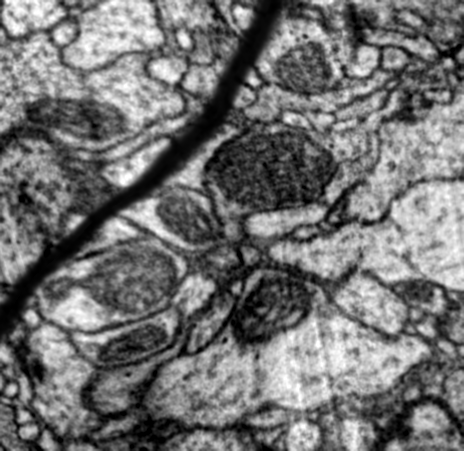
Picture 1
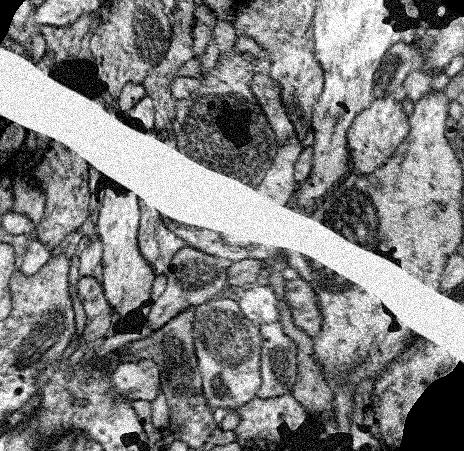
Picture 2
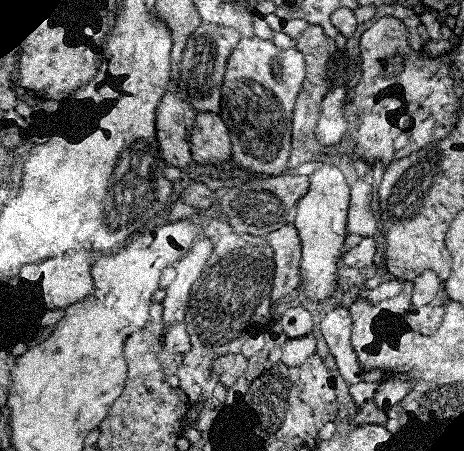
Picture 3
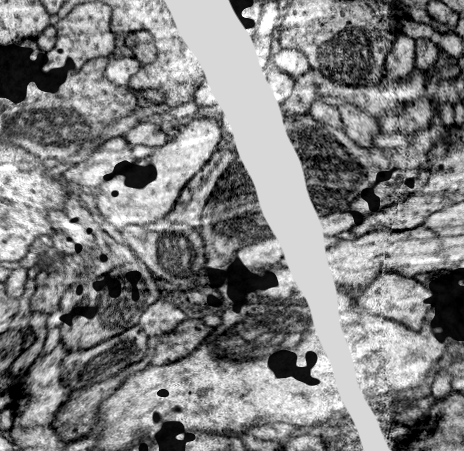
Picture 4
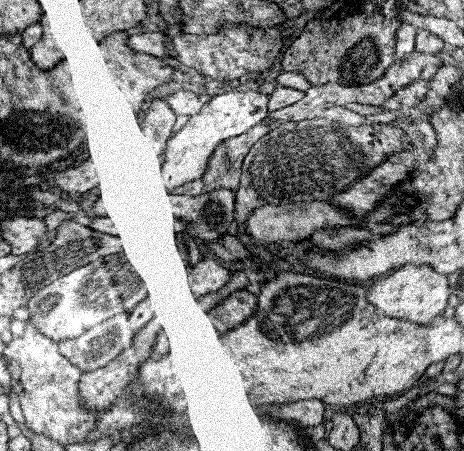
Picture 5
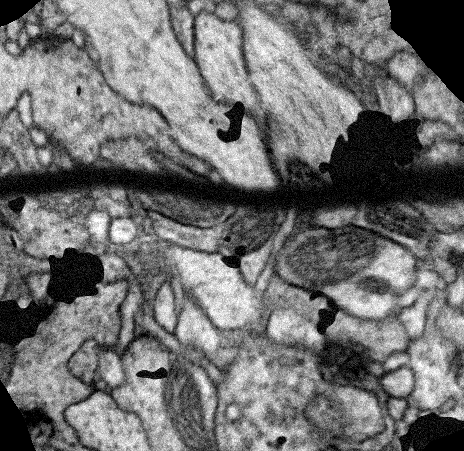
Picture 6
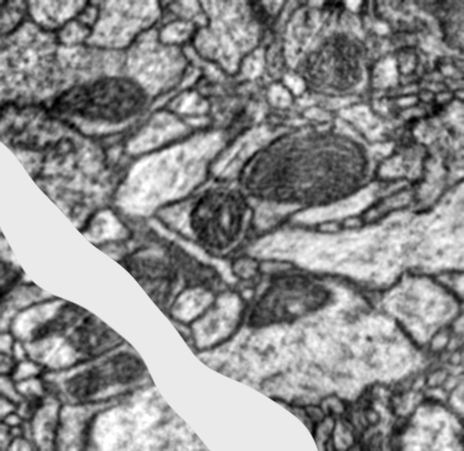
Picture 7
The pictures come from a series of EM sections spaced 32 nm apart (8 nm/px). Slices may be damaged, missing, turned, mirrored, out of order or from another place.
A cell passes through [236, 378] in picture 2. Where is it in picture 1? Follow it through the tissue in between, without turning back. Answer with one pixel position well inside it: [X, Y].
[127, 285]

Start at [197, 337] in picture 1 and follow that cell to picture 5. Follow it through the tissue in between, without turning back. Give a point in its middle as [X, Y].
[236, 310]

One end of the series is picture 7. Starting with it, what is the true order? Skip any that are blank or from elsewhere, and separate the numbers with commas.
7, 6, 3, 4, 1, 2, 5

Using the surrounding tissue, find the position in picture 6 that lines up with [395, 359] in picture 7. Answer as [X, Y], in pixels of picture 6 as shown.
[271, 50]

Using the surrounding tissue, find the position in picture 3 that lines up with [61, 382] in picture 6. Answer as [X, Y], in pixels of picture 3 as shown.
[451, 333]

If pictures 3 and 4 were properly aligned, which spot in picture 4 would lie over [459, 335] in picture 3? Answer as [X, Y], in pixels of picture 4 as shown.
[129, 8]

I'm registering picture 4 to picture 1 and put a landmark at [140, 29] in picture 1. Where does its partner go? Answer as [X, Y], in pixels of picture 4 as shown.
[98, 34]

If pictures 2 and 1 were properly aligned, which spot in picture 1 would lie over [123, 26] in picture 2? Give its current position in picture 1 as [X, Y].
[286, 38]

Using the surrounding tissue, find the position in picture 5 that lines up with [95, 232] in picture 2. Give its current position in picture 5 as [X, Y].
[210, 97]

